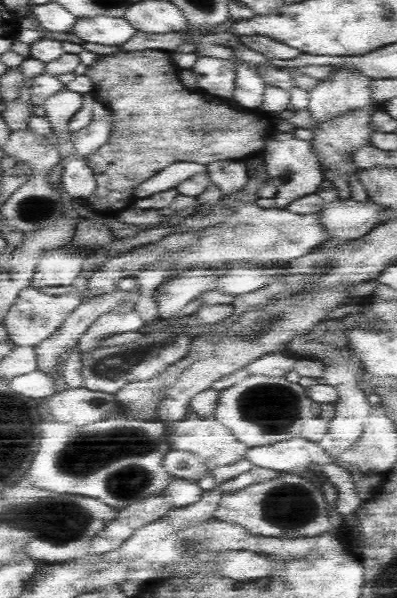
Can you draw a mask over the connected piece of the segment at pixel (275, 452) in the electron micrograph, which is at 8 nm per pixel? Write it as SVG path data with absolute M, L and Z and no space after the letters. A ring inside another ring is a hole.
M291 438L285 442L275 442L271 446L249 448L247 458L255 466L279 470L281 474L305 470L309 468L309 464L333 464L335 462L333 456L329 456L317 442L309 438Z

